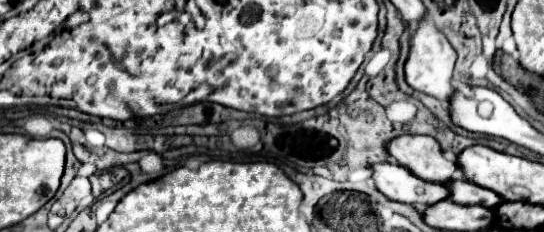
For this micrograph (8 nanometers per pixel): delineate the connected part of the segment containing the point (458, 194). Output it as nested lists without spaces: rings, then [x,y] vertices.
[[[464,179],[454,181],[450,189],[452,189],[450,199],[454,199],[454,203],[458,205],[484,205],[484,207],[496,209],[496,203],[500,203],[500,197],[496,193],[482,189],[480,185],[474,185]]]

